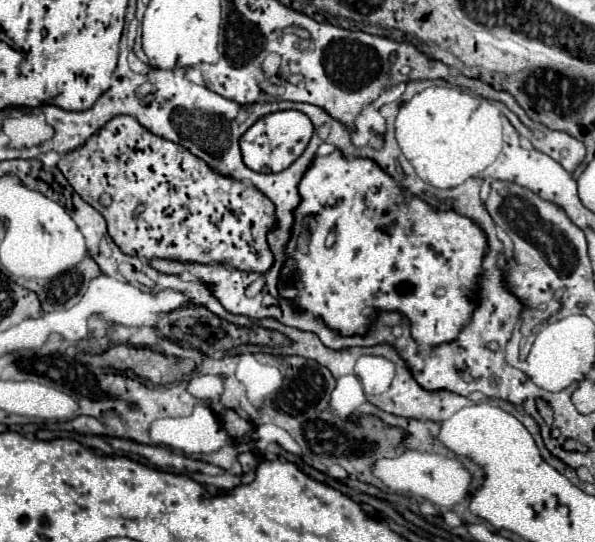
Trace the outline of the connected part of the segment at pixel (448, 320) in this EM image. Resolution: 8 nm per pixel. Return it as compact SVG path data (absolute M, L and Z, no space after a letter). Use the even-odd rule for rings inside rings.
M334 150L330 156L314 156L310 168L304 172L298 184L298 192L300 192L300 202L298 208L294 208L292 216L296 220L296 218L306 218L308 214L308 236L302 242L298 242L298 226L292 226L290 230L290 240L286 244L286 260L282 264L280 284L278 284L278 294L284 300L294 300L294 308L302 308L302 312L314 312L314 316L326 320L326 328L334 328L334 332L342 332L342 336L362 336L362 332L366 332L366 328L374 324L374 312L398 312L406 316L410 324L410 332L418 344L418 352L422 352L422 356L428 356L430 348L436 348L438 344L458 340L462 328L470 322L474 308L478 308L478 276L482 276L482 256L486 256L486 232L478 224L474 224L474 220L466 216L458 216L458 212L438 212L418 196L406 200L406 190L390 174L382 172L382 168L374 164L374 160L346 158L338 150ZM330 226L338 228L338 240L332 248L326 248L324 240ZM364 308L368 308L370 314L362 314Z

